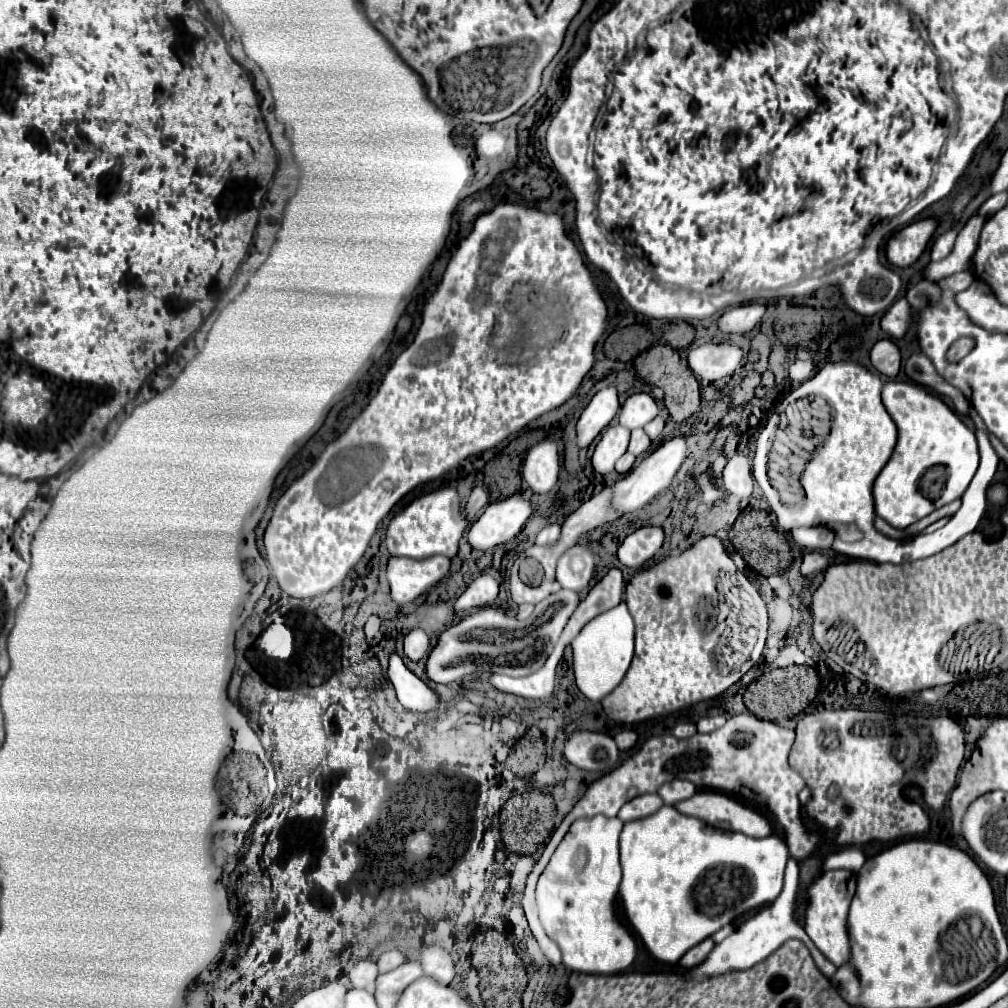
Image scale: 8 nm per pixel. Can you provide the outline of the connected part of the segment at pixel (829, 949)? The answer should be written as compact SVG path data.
M825 871L807 887L807 907L805 907L805 931L817 945L817 949L835 967L845 965L851 959L849 937L847 937L847 911L855 893L855 875L851 871Z

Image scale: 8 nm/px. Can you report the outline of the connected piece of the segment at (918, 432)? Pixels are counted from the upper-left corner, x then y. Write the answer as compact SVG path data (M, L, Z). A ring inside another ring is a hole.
M889 381L883 385L881 399L883 399L887 413L891 415L891 419L897 425L899 437L897 437L897 445L893 449L891 459L887 461L887 465L881 469L881 473L877 475L877 479L873 483L875 513L881 519L885 519L891 527L905 529L905 527L913 525L915 521L927 517L935 509L959 499L965 493L965 489L969 487L969 483L971 483L971 479L979 467L979 447L977 447L975 431L971 427L967 427L939 397L931 395L921 385ZM939 467L945 467L943 485L935 485Z

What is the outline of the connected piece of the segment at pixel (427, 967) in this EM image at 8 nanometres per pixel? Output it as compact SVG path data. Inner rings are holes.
M435 945L425 947L421 953L421 965L423 965L423 971L427 977L431 977L443 985L449 985L455 977L453 959L441 947L435 947Z

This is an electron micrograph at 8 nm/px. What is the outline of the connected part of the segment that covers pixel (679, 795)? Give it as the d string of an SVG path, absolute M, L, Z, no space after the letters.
M673 779L669 783L665 783L661 789L659 789L659 795L661 799L665 801L665 805L675 805L679 801L685 801L687 797L695 795L697 787L691 783L691 781L685 781L685 779Z

